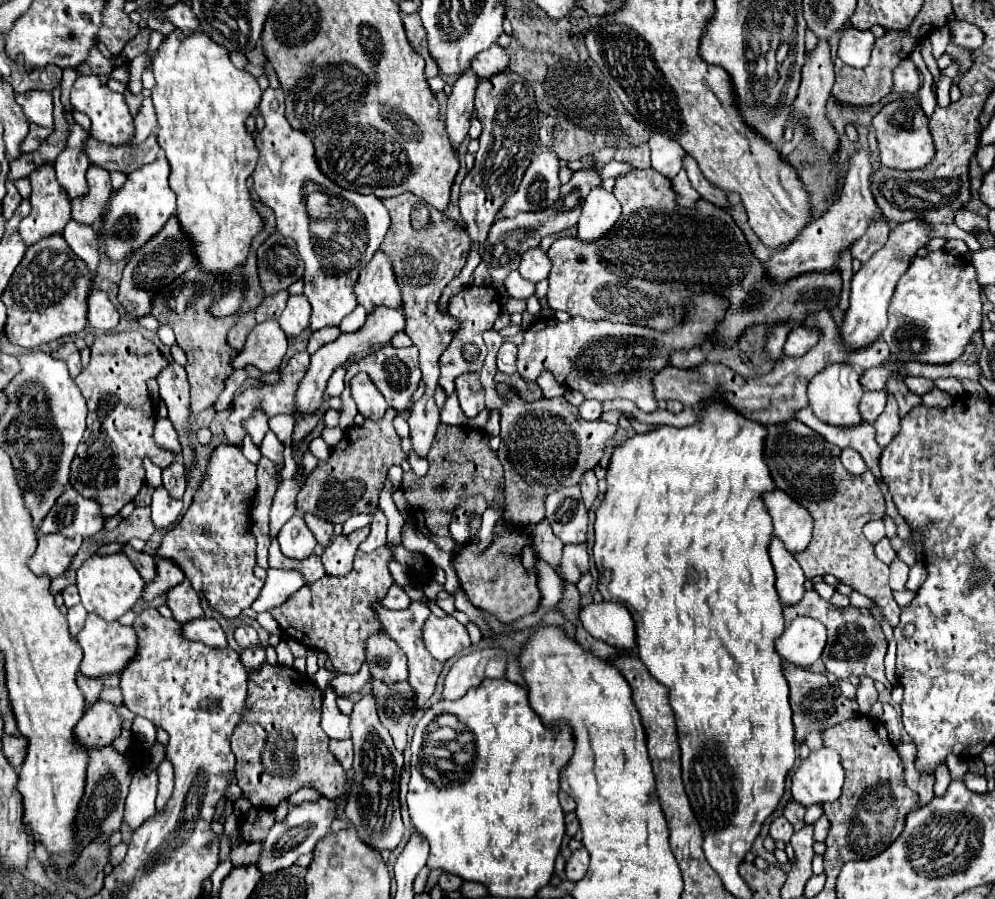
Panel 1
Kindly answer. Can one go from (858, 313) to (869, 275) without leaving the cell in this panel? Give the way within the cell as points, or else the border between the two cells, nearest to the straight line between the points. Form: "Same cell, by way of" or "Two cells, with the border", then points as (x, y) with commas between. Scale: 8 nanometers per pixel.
Same cell, by way of (864, 311)

